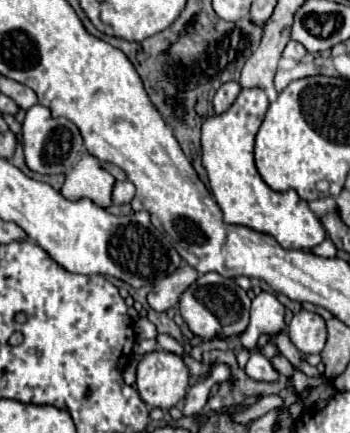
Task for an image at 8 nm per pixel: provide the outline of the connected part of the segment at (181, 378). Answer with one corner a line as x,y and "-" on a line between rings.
155,349
137,365
137,393
141,399
163,411
175,407
189,387
189,369
175,353

